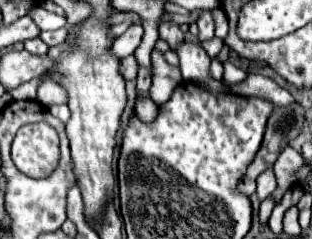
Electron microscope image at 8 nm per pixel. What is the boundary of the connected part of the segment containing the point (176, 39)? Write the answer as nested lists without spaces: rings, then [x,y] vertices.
[[[160,21],[160,37],[168,41],[170,49],[176,49],[176,45],[184,39],[184,33],[180,31],[180,27],[172,21]]]

